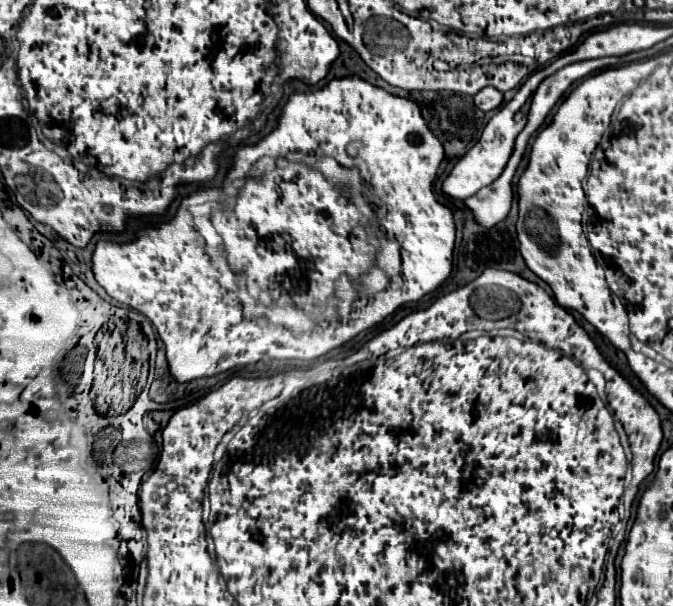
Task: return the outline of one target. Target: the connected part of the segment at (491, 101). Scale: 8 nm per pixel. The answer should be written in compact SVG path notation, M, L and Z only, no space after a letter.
M485 87L475 95L475 105L481 111L493 111L503 103L503 93L497 91L495 87Z

